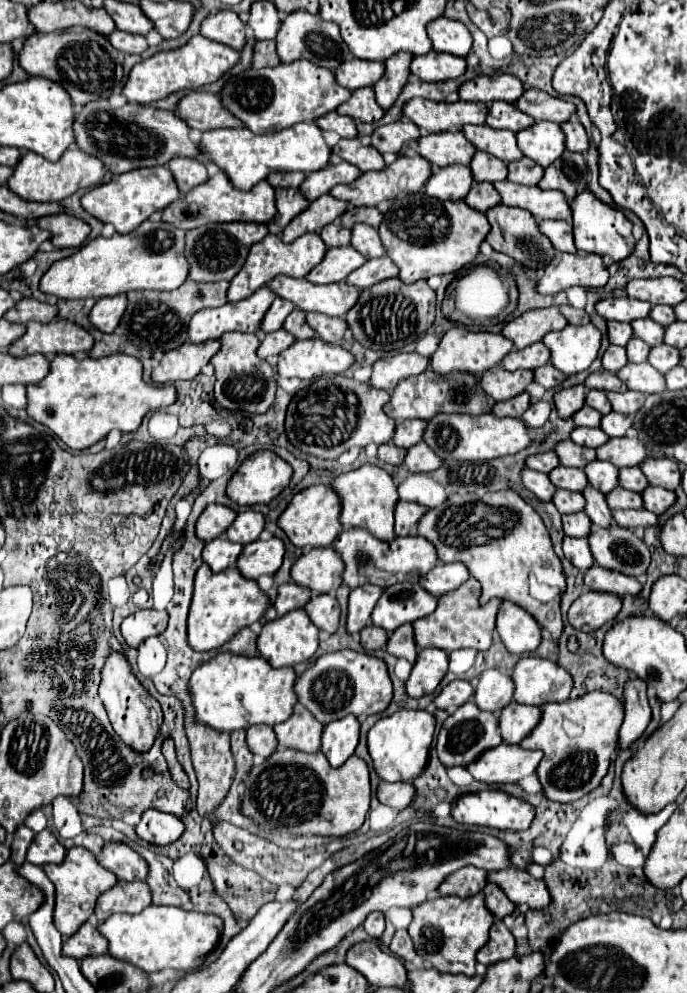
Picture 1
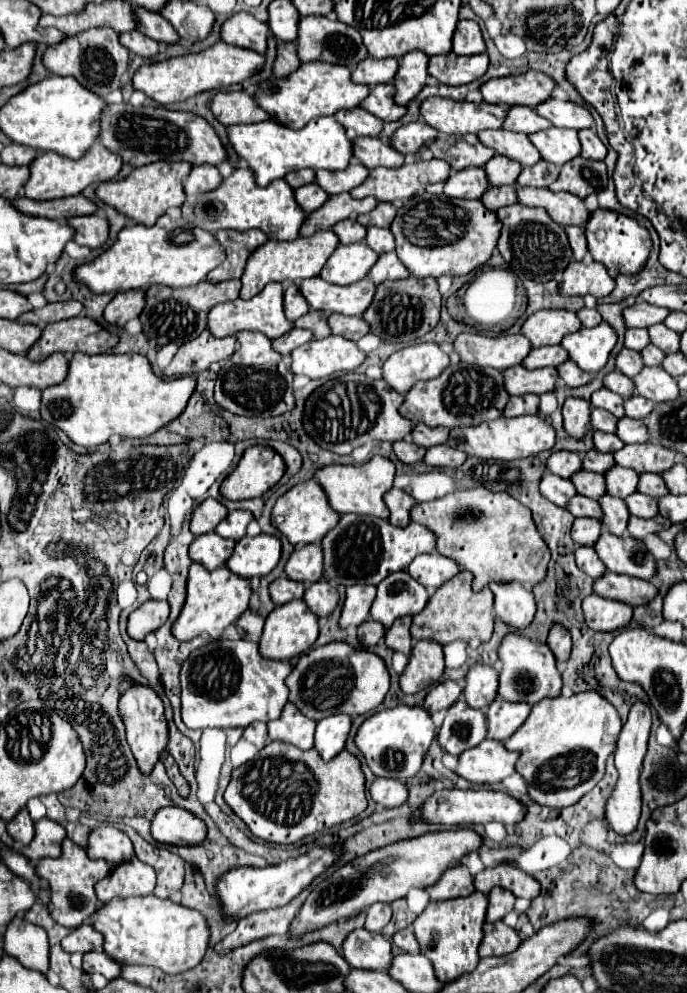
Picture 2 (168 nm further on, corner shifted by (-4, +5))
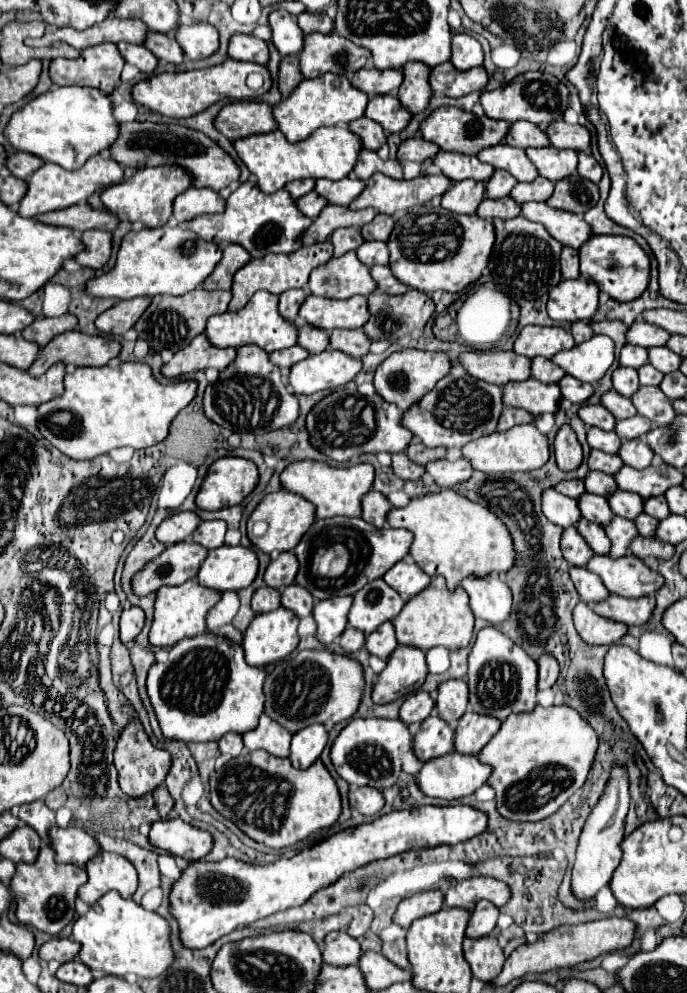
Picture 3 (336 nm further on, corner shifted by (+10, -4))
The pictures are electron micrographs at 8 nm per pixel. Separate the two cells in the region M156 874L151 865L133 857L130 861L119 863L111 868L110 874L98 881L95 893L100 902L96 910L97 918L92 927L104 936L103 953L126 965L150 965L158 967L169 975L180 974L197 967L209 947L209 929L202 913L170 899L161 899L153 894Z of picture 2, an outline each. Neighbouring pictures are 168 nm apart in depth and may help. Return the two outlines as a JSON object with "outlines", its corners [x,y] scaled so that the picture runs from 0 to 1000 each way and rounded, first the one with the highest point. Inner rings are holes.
{"outlines":[[[[197,862],[164,872],[160,880],[140,889],[138,899],[146,910],[151,910],[163,904],[220,901],[227,888],[224,874]]],[[[227,901],[163,904],[146,910],[134,934],[151,943],[150,960],[183,972],[218,972],[246,982],[287,974],[304,954],[304,936],[294,919]]]]}

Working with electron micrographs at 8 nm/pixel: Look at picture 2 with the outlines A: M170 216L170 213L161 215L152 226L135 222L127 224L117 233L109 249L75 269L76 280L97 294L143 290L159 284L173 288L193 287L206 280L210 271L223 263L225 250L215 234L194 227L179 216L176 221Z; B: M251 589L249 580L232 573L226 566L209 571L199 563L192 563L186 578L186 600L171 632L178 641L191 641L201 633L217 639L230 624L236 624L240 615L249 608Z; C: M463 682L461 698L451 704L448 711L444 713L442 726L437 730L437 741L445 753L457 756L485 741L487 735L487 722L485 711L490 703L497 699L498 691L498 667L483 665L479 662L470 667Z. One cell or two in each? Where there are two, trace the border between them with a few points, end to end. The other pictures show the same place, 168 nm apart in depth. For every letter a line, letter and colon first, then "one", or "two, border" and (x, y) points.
A: one
B: one
C: two, border (462, 696), (469, 706), (484, 712)

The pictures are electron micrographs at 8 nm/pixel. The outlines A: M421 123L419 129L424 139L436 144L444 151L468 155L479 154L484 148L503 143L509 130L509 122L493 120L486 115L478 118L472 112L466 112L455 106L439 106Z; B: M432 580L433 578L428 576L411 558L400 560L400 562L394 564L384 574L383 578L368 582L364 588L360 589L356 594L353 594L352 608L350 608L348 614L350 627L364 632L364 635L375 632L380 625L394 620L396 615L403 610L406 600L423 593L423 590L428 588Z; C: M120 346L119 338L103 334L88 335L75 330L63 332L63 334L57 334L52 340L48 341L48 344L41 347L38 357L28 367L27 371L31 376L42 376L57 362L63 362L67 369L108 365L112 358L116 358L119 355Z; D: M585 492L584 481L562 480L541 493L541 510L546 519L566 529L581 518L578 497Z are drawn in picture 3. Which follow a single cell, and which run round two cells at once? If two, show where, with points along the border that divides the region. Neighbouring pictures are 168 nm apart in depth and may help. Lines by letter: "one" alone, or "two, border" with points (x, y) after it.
A: one
B: two, border (382, 579), (394, 590), (405, 600)
C: one
D: two, border (552, 487), (564, 494), (576, 499)

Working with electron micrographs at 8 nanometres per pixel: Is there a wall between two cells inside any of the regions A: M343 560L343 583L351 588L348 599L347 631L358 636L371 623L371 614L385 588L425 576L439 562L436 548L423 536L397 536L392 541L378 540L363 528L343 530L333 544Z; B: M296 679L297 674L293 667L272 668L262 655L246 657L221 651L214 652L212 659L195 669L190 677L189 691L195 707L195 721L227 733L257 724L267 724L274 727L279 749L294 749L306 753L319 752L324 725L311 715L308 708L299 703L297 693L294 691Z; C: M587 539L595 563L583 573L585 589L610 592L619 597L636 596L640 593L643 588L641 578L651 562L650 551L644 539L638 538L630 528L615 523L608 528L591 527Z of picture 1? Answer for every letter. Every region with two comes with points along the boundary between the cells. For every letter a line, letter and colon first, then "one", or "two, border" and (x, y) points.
A: two, border (351, 589), (364, 583), (373, 583), (383, 589)
B: two, border (298, 703), (293, 707), (289, 717), (272, 726)
C: two, border (594, 563), (607, 567), (610, 570), (620, 571), (640, 578)

